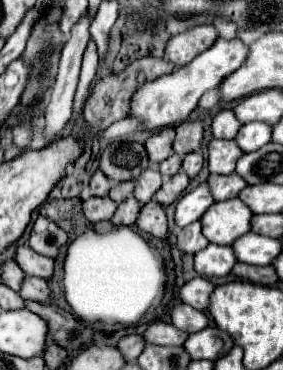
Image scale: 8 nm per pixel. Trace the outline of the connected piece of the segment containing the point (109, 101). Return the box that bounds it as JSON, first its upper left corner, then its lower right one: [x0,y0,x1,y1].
[85,58,175,130]

